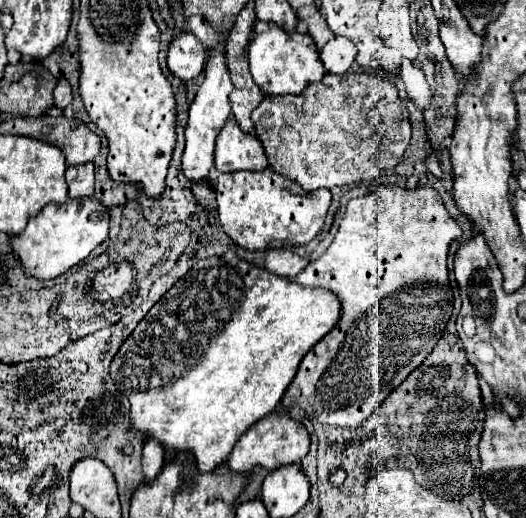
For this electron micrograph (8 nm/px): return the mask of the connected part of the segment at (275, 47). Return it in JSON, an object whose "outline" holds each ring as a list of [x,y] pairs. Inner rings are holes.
{"outline":[[[268,24],[268,30],[262,34],[256,34],[250,42],[248,50],[250,58],[250,72],[254,82],[260,86],[264,94],[270,96],[282,96],[282,94],[302,94],[304,88],[312,82],[322,80],[326,74],[318,52],[316,44],[308,34],[298,34],[298,32],[284,32],[276,24]]]}

